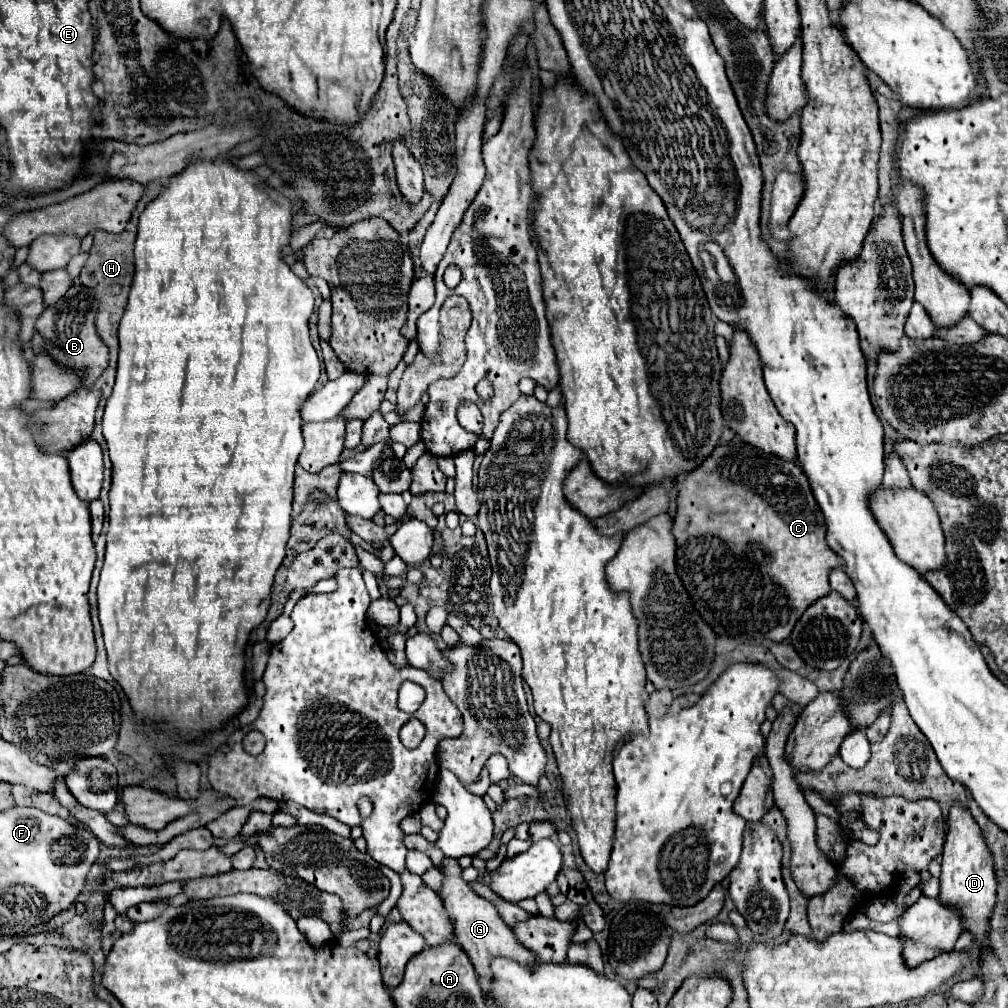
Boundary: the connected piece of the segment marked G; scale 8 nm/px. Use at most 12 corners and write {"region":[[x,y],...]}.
{"region":[[446,858],[440,890],[466,950],[490,996],[490,960],[534,964],[492,904],[460,878]]}

